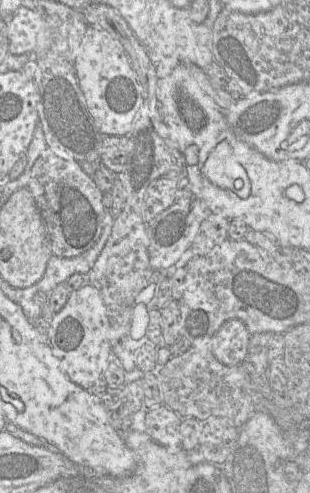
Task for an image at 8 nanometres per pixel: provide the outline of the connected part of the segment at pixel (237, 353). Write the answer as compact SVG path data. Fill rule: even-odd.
M239 319L224 323L211 341L214 356L226 366L237 366L248 358L251 334Z

